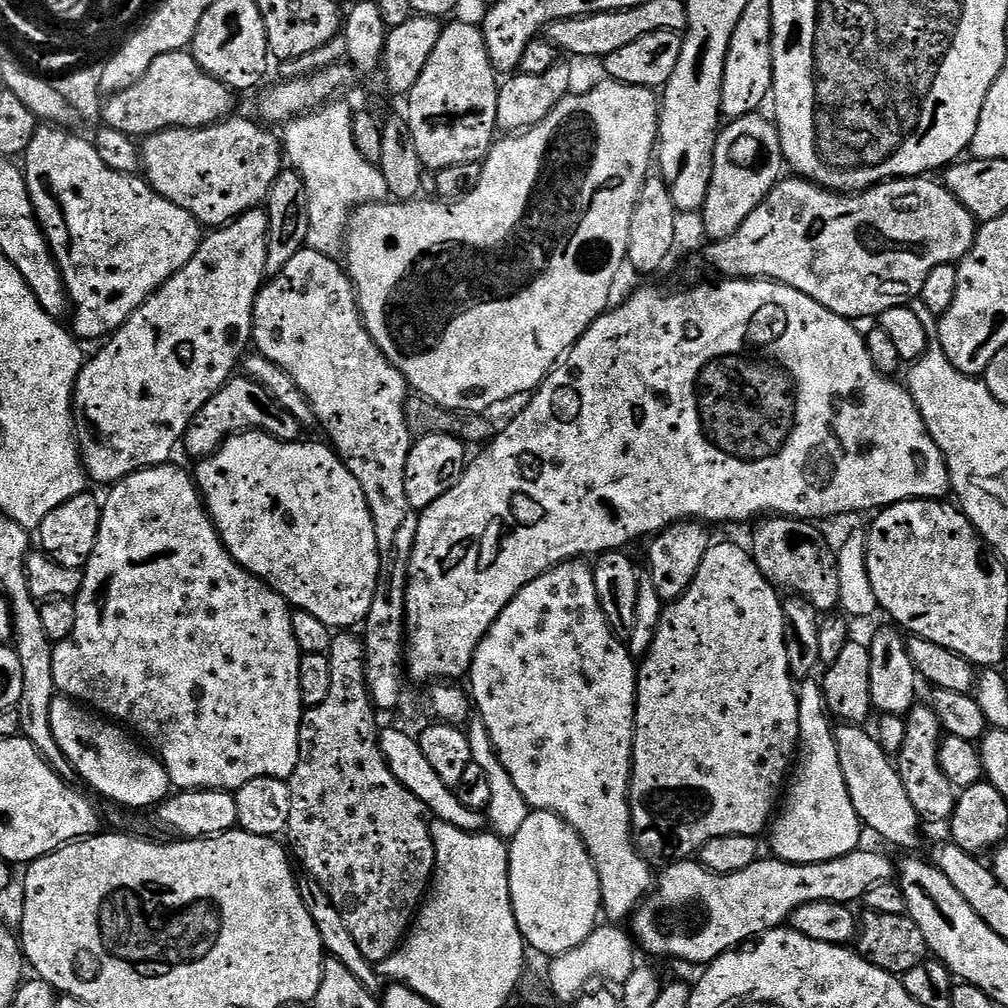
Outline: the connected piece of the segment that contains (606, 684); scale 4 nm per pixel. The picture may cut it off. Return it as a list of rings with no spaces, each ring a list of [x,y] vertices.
[[[579,559],[569,560],[551,568],[546,574],[534,578],[514,599],[502,610],[502,614],[490,626],[490,630],[482,638],[478,646],[476,656],[472,660],[470,669],[470,696],[474,701],[474,708],[478,711],[479,719],[483,720],[486,730],[496,747],[498,758],[502,766],[510,774],[510,778],[518,786],[522,798],[528,803],[529,809],[542,812],[553,812],[561,816],[572,829],[584,839],[584,845],[588,847],[588,853],[592,855],[593,862],[598,869],[600,879],[600,902],[602,912],[609,921],[620,922],[620,919],[631,917],[634,909],[640,901],[652,891],[654,887],[654,872],[648,865],[648,860],[636,849],[632,841],[634,825],[632,822],[632,806],[630,803],[630,789],[632,786],[632,747],[636,737],[636,674],[638,664],[628,651],[627,643],[606,622],[606,614],[602,614],[598,602],[598,590],[594,586],[592,568],[589,565],[580,564]]]

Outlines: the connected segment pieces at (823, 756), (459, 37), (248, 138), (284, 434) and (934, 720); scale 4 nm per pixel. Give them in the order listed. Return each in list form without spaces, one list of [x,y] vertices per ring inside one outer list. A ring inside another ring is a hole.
[[[816,678],[801,680],[798,684],[798,695],[800,697],[798,702],[798,730],[800,731],[798,759],[795,761],[794,771],[791,773],[790,783],[787,785],[786,795],[782,800],[784,813],[781,816],[779,813],[775,817],[770,828],[770,833],[772,832],[771,855],[775,859],[784,860],[787,864],[817,864],[834,858],[842,858],[846,854],[857,851],[861,847],[862,825],[859,814],[854,810],[854,802],[850,802],[850,790],[846,790],[842,762],[838,762],[836,733],[833,721],[830,719],[828,703],[824,701],[823,683]]]
[[[472,24],[447,25],[406,97],[406,119],[425,169],[483,161],[498,136],[499,93],[498,73],[490,62],[483,31]]]
[[[236,119],[205,128],[166,128],[142,144],[142,172],[152,189],[190,210],[204,226],[223,226],[243,212],[261,207],[282,171],[281,137],[267,132],[272,130],[263,123]]]
[[[241,374],[233,375],[210,397],[206,406],[194,414],[190,426],[184,432],[182,448],[195,458],[214,454],[229,436],[241,430],[267,432],[269,436],[296,442],[301,439],[300,420],[280,400],[275,400],[256,380],[247,380]]]
[[[931,706],[920,707],[913,707],[903,721],[904,741],[900,744],[900,760],[898,756],[900,777],[906,786],[906,794],[910,794],[910,802],[914,802],[914,810],[918,810],[920,817],[925,821],[947,821],[956,808],[958,789],[950,782],[950,778],[946,778],[946,774],[942,774],[942,766],[938,762],[942,739],[940,719]]]

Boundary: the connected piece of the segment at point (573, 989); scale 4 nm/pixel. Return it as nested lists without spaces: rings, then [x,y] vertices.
[[[601,923],[592,931],[586,941],[580,943],[574,950],[553,957],[549,963],[551,966],[548,972],[551,995],[562,1002],[573,1003],[576,997],[587,989],[586,984],[591,978],[613,980],[616,986],[623,986],[626,978],[630,978],[630,974],[636,969],[638,963],[637,945],[634,943],[633,937],[627,931],[625,932],[615,923]]]

